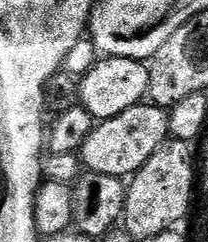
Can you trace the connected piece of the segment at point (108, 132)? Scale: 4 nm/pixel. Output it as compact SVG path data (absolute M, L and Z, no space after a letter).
M157 103L133 105L112 119L97 122L82 144L80 158L89 172L129 179L148 163L148 159L152 159L152 155L156 155L171 133L172 117L163 106Z

